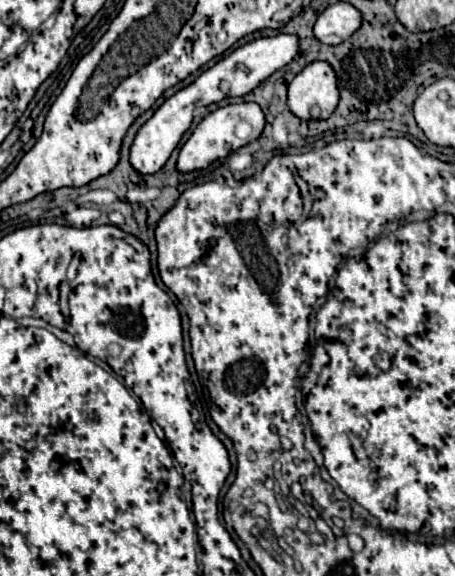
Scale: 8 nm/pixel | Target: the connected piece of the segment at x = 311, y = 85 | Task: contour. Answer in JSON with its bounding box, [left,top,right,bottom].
[287,62,339,120]

